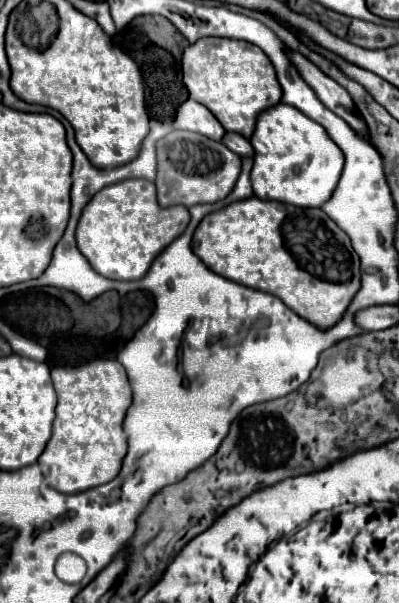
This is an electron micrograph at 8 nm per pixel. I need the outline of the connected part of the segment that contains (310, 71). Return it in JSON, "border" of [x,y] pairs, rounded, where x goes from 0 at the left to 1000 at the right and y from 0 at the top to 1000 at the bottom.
{"border":[[[727,85],[727,101],[747,111],[747,118],[757,121],[762,134],[792,151],[797,164],[827,181],[837,184],[847,194],[857,194],[912,234],[927,237],[927,224],[917,214],[912,197],[902,194],[902,184],[892,181],[882,161],[872,158],[872,151],[862,144],[852,144],[837,131],[817,128],[792,108],[782,108],[762,91]]]}

